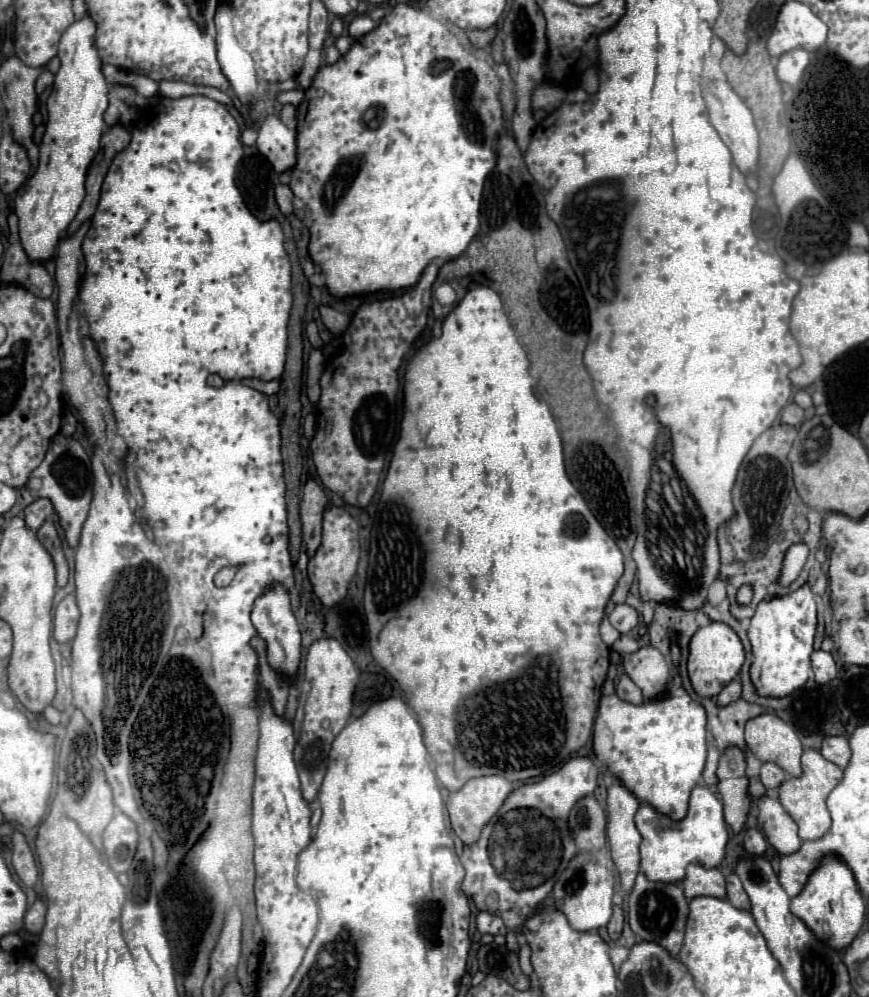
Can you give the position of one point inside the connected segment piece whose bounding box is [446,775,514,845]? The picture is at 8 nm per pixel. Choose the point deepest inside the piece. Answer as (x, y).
(472, 807)

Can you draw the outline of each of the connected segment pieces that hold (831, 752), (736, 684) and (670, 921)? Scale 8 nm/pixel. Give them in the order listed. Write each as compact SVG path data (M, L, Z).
M826 737L826 739L822 741L820 753L822 753L828 761L836 763L836 765L842 767L842 769L850 763L850 757L852 757L852 751L850 751L850 745L848 745L848 739L846 739L846 737Z
M732 679L732 681L718 693L716 705L724 707L724 705L728 705L728 703L732 703L732 701L738 701L738 699L740 699L740 681L738 681L738 679Z
M642 871L638 873L634 891L628 899L628 923L630 929L636 933L636 937L640 937L640 941L654 941L676 957L682 947L686 917L688 917L688 901L678 883L654 883L648 881Z

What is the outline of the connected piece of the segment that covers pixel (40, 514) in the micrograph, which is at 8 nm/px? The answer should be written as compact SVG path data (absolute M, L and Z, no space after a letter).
M36 499L22 513L24 513L26 527L32 529L32 531L36 531L44 523L44 519L54 513L54 509L52 509L52 503L48 499Z

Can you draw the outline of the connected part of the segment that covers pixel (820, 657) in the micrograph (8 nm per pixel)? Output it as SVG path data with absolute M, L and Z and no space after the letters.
M814 651L812 653L812 671L814 671L814 677L816 677L816 683L828 683L836 677L836 663L834 663L834 657L826 651Z

